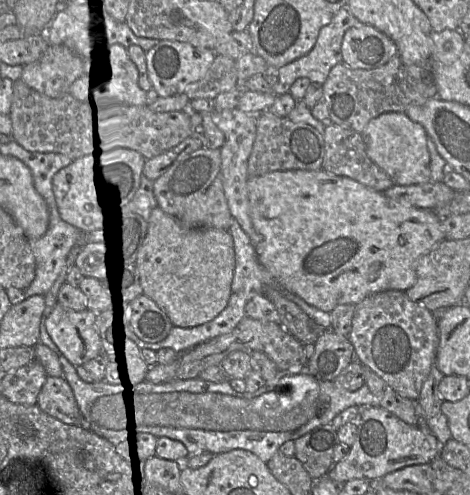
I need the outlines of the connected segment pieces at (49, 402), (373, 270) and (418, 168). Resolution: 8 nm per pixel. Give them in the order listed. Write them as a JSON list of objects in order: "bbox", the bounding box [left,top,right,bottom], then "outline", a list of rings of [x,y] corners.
[{"bbox":[36,377,83,425],"outline":[[[47,377],[38,395],[36,405],[46,414],[66,424],[83,425],[83,418],[72,388],[63,377]]]},{"bbox":[247,170,445,313],"outline":[[[287,170],[270,172],[247,180],[249,212],[259,242],[254,246],[259,263],[280,283],[286,291],[302,298],[308,304],[330,313],[339,305],[357,305],[368,296],[388,290],[405,292],[417,280],[416,266],[423,255],[445,239],[441,218],[433,210],[404,204],[384,195],[383,192],[369,188],[346,176],[335,175],[324,170]]]},{"bbox":[362,112,430,185],"outline":[[[387,112],[371,119],[362,132],[368,157],[397,185],[422,184],[430,179],[430,154],[427,148],[428,134],[424,127],[411,120],[405,112]]]}]

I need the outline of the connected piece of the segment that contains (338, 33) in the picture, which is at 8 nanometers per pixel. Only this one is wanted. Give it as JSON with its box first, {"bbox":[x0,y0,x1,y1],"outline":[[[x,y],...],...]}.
{"bbox":[272,8,364,96],"outline":[[[341,8],[333,14],[331,22],[319,31],[314,47],[304,56],[276,69],[277,84],[272,87],[273,93],[278,96],[289,92],[290,87],[298,78],[308,78],[311,82],[322,85],[330,72],[337,64],[342,63],[341,43],[347,30],[364,25],[360,23],[348,10]]]}

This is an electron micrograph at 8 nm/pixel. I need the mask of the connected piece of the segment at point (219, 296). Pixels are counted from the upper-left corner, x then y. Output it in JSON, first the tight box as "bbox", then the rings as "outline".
{"bbox":[136,207,235,328],"outline":[[[158,207],[151,211],[147,223],[147,233],[136,261],[145,295],[156,302],[176,327],[190,328],[213,320],[225,309],[231,294],[235,254],[229,231],[186,227]]]}

